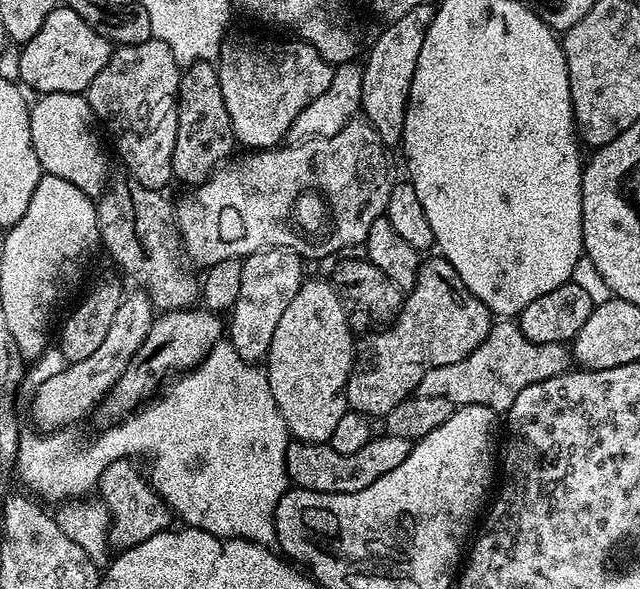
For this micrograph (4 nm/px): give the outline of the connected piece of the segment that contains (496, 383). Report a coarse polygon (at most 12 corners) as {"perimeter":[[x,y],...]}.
{"perimeter":[[504,318],[415,395],[507,413],[522,390],[569,371],[563,344]]}

